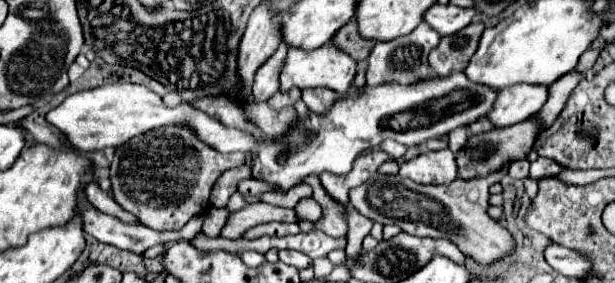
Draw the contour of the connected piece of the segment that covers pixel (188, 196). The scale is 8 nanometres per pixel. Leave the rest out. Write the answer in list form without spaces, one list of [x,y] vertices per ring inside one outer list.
[[[166,125],[164,129],[152,129],[152,133],[142,133],[132,141],[116,149],[110,165],[110,181],[114,199],[130,213],[138,215],[140,221],[158,231],[182,229],[194,215],[202,215],[208,209],[208,197],[216,179],[226,171],[226,167],[244,165],[246,153],[216,153],[210,145],[204,145],[188,125]]]

